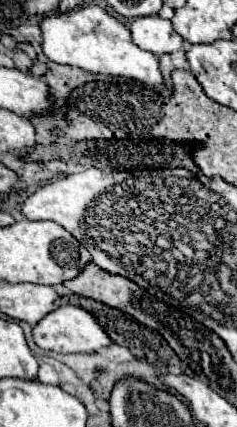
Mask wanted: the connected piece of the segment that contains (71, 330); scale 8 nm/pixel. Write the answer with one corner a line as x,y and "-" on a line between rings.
60,303
54,311
44,315
34,325
32,339
40,349
54,351
54,353
94,353
102,347
112,345
112,341
108,341
108,335
104,333
104,329
100,329
100,325
96,325
96,319
88,311
74,307
70,303

